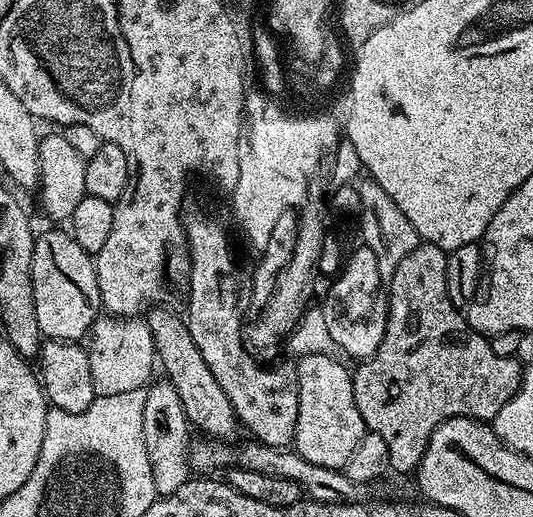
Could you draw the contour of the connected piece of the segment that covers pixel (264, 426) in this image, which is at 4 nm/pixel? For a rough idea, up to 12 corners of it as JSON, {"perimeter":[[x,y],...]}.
{"perimeter":[[196,219],[186,323],[253,441],[287,449],[295,363],[246,354],[229,233]]}

